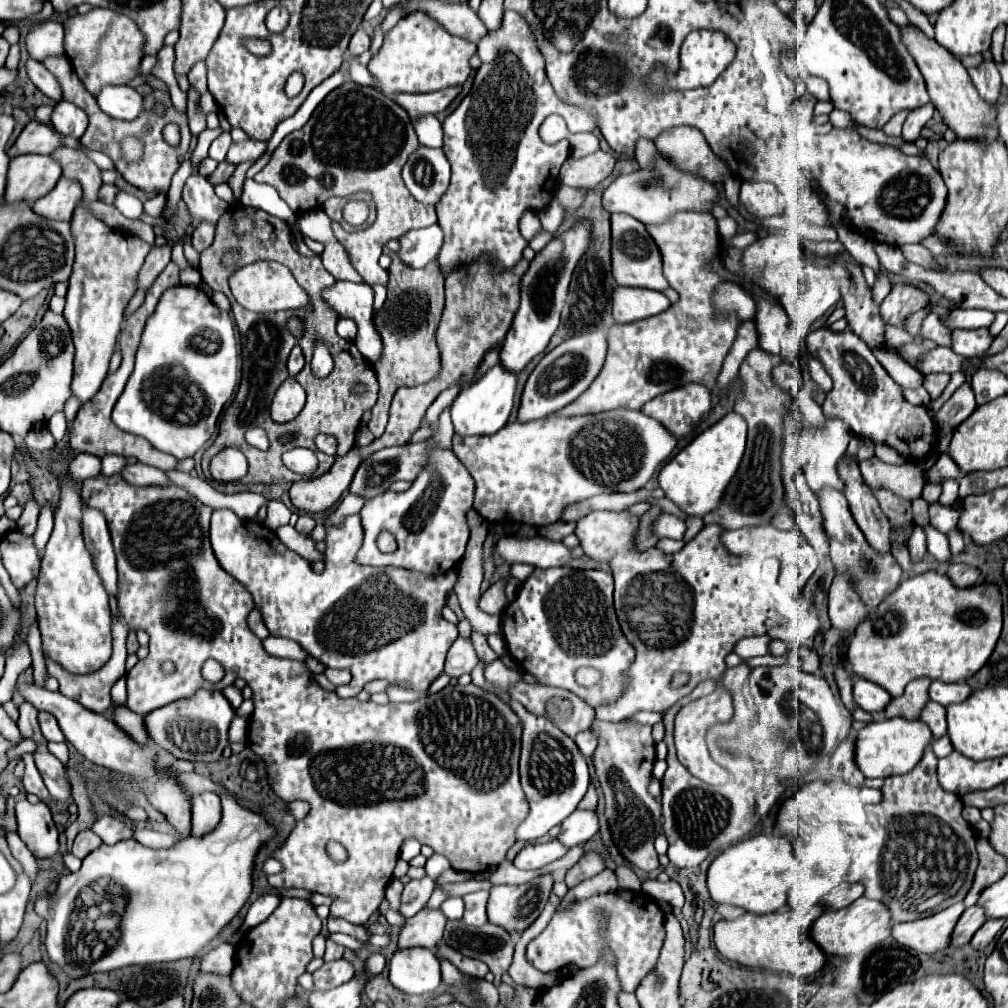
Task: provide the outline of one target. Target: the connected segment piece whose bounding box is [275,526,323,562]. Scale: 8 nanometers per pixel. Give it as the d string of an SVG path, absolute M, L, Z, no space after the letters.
M281 526L281 528L275 530L275 534L277 534L277 538L279 538L289 550L299 552L299 554L301 554L303 558L307 558L309 562L313 562L313 560L323 560L323 554L317 552L315 546L313 546L315 542L313 542L311 538L299 534L293 526Z

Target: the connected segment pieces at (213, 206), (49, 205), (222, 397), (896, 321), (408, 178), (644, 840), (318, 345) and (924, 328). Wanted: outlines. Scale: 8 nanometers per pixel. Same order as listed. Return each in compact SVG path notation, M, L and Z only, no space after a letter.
M191 176L189 182L185 182L183 200L197 222L217 224L219 216L229 210L229 204L215 194L213 184L203 176Z
M63 176L47 196L39 198L33 204L33 210L43 218L71 220L73 210L81 204L81 200L83 200L81 184L77 180L69 180Z
M191 286L167 290L157 310L145 324L141 344L135 356L135 370L113 408L113 422L135 436L143 436L157 450L175 458L191 458L217 430L217 418L239 382L239 352L231 316L219 310L205 292Z
M895 284L891 288L891 294L881 304L881 318L885 324L905 328L907 318L925 304L927 304L925 292L909 284Z
M421 146L403 166L403 182L411 196L427 206L435 206L449 188L449 162L441 148Z
M595 720L593 726L599 734L599 746L591 762L605 794L605 818L609 822L613 844L631 866L653 872L659 868L659 858L653 842L661 834L661 802L649 792L655 762L655 742L651 736L651 726L631 722L605 724L601 720Z
M323 340L321 342L315 342L311 370L313 370L313 374L317 378L325 378L333 370L333 356L331 356L331 352L329 352L329 348L327 348L327 344Z
M935 312L925 316L921 326L921 336L933 340L939 346L951 346L951 331L942 324Z

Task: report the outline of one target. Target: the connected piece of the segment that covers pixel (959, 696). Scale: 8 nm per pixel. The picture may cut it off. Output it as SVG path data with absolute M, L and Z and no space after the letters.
M931 682L929 686L929 698L933 702L939 702L943 706L955 704L955 702L963 702L967 696L971 694L971 688L963 682L955 682L955 684L945 684L945 682Z

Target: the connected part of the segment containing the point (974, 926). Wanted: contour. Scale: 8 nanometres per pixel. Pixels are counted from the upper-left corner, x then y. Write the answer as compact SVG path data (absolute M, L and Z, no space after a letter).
M971 906L963 912L963 916L959 918L957 926L955 926L955 934L951 940L951 946L965 946L971 942L973 934L979 930L979 926L983 926L987 922L985 910L981 906Z

